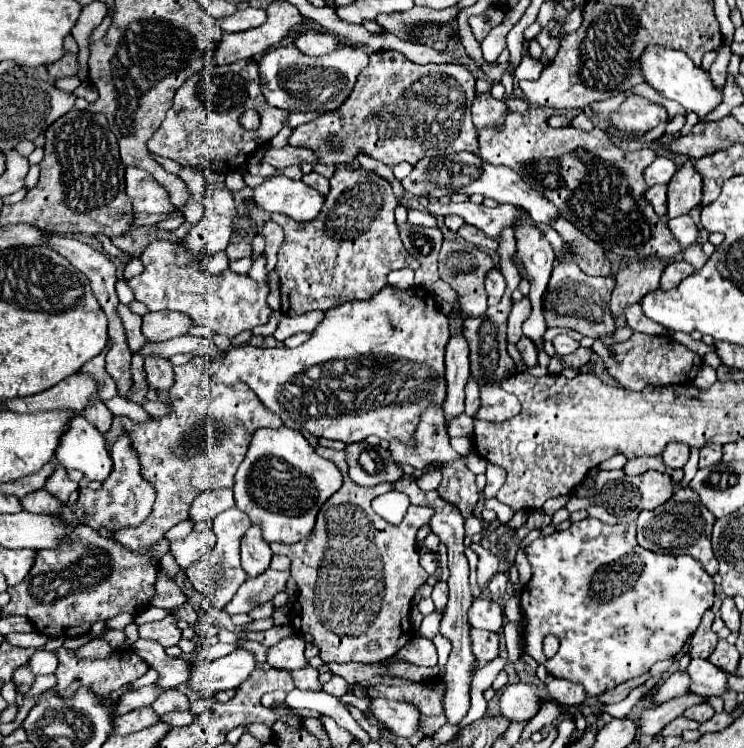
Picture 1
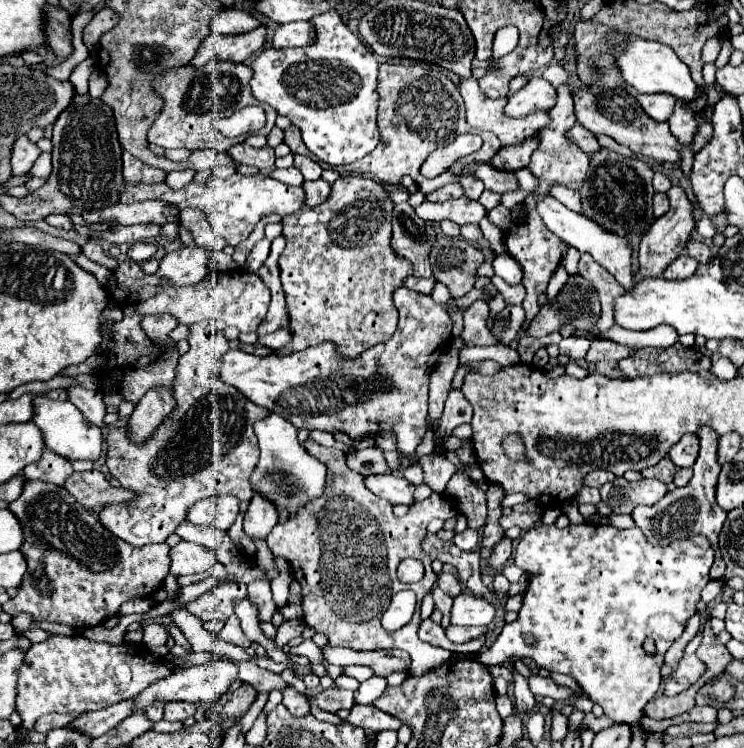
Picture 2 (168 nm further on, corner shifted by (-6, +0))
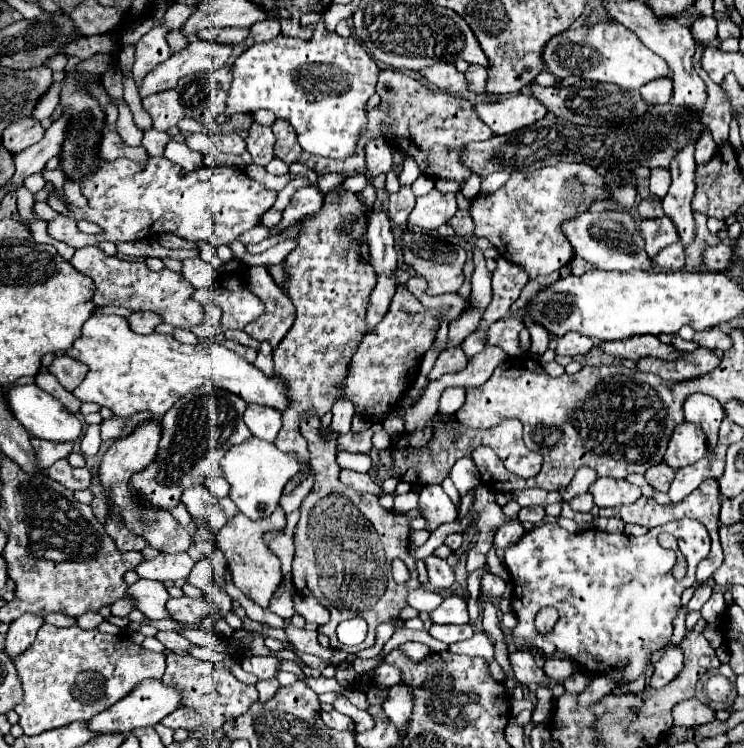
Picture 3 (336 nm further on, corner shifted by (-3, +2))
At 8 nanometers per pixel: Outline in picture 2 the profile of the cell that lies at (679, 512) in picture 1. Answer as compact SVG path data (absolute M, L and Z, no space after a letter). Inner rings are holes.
M702 428L700 430L700 456L696 460L694 468L694 476L690 480L688 486L684 488L676 488L674 492L666 494L662 500L658 500L654 506L638 506L632 512L632 518L636 522L636 526L648 536L648 540L652 540L652 544L658 546L666 546L668 542L676 540L676 538L684 538L688 534L704 534L708 536L712 548L716 550L716 560L712 564L712 572L710 572L710 580L718 580L724 576L726 564L722 560L720 548L718 548L718 534L722 530L722 524L726 520L726 512L716 504L716 480L720 474L720 464L718 464L718 438L716 432L712 432L710 428Z

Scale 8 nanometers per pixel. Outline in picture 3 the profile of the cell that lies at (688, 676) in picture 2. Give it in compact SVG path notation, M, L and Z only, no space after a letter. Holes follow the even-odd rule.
M679 648L669 650L663 654L663 658L655 664L653 676L651 676L651 686L653 688L663 688L667 686L673 678L677 678L677 674L683 670L683 652Z

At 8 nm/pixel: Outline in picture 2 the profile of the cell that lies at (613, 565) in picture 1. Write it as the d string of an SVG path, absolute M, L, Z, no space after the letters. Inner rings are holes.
M584 522L584 524L570 524L568 528L560 530L556 526L546 526L546 524L538 524L532 526L530 530L524 532L524 536L520 538L518 546L516 546L516 554L514 554L514 564L520 566L526 574L528 574L528 588L524 592L524 602L520 608L520 614L516 618L516 622L506 624L500 632L500 636L496 638L496 642L492 644L492 648L488 648L486 652L478 654L478 660L482 664L508 664L508 662L516 662L516 658L530 658L532 662L536 662L538 668L546 668L550 672L562 672L568 674L572 678L578 680L580 688L584 690L584 694L600 704L604 708L604 714L610 716L614 722L620 724L628 724L632 730L638 728L638 722L642 718L642 710L644 706L654 698L654 694L660 690L660 668L664 664L664 654L666 650L672 646L672 642L676 638L680 638L680 634L684 632L684 624L686 620L696 612L696 602L700 600L700 590L710 582L708 578L708 570L714 562L714 550L708 544L708 540L704 540L704 536L688 536L688 540L674 540L668 546L654 546L646 540L646 536L640 532L640 528L630 528L630 530L618 530L614 526L604 526L604 524L592 524L592 522ZM524 634L532 634L536 638L534 646L528 646L524 642ZM646 638L652 638L656 642L656 656L648 656L642 650L642 642Z

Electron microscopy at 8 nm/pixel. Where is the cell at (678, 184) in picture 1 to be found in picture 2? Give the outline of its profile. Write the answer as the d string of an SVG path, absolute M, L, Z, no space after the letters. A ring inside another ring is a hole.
M674 184L666 194L668 194L668 200L670 200L670 210L668 210L664 216L656 218L656 220L652 222L652 228L648 228L648 232L642 236L640 250L638 250L640 270L638 270L636 278L634 278L634 282L640 280L640 278L646 278L646 276L662 276L664 268L666 268L672 260L676 260L676 256L682 252L682 248L684 248L684 244L686 244L690 232L694 230L692 204L690 204L690 200L686 198L684 190Z

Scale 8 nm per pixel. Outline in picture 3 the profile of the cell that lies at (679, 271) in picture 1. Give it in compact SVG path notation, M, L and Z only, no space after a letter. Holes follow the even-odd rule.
M671 244L665 250L661 250L661 254L657 254L657 264L661 266L661 270L665 272L679 272L685 268L685 252L683 252L683 244Z

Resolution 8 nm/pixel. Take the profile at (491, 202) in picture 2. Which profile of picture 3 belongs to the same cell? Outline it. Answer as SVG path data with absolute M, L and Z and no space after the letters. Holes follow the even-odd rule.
M493 172L493 174L489 174L489 176L483 178L483 182L481 182L479 196L485 196L485 194L491 194L491 192L499 190L509 178L511 178L511 174L507 174L507 172Z

